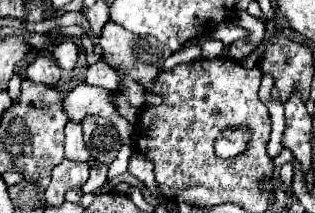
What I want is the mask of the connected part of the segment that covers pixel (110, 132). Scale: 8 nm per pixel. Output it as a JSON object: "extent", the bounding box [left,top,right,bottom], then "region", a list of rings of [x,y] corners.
{"extent":[82,116,122,166],"region":[[[88,116],[86,122],[82,122],[82,130],[84,130],[84,142],[92,158],[96,158],[106,166],[112,164],[112,160],[118,156],[118,150],[122,146],[114,124],[104,118]]]}

